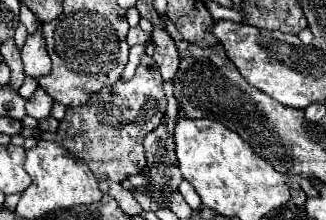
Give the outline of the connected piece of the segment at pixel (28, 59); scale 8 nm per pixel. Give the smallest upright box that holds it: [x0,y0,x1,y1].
[21,20,51,76]

